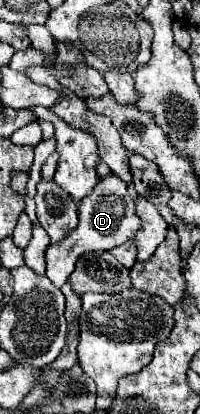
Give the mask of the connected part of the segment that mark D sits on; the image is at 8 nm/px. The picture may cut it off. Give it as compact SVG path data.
M108 175L96 183L92 189L92 195L84 197L78 203L78 215L80 223L78 227L60 243L54 243L48 247L46 253L46 277L60 289L70 273L74 271L74 265L82 253L88 251L110 251L112 247L118 247L130 239L134 239L136 231L140 229L140 217L134 209L134 197L128 191L128 185L118 179L116 175Z

